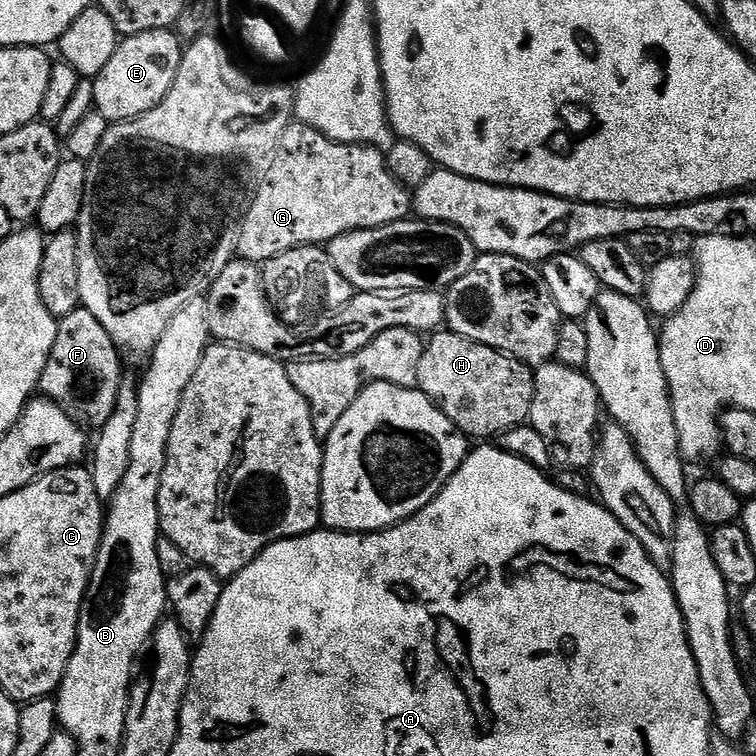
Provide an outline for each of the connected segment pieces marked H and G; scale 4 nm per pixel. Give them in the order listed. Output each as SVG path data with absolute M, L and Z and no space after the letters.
M447 330L437 331L431 339L425 343L422 362L418 362L418 387L440 407L442 414L446 414L446 418L450 418L450 422L454 422L465 436L496 438L500 433L527 421L530 406L534 402L533 369L513 356L494 350L490 346L482 346Z
M293 122L288 125L282 150L275 153L271 164L272 169L264 185L257 190L248 213L240 220L240 229L234 235L235 255L257 266L286 250L326 246L334 238L356 228L377 228L407 220L413 211L413 193L390 174L388 161L381 149L370 148L367 144L340 144L336 140L329 140L309 124Z

